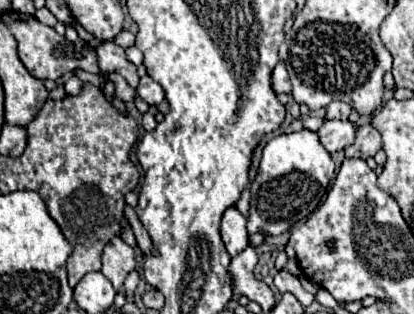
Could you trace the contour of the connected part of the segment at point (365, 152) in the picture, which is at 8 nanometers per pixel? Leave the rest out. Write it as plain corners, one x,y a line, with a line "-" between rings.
362,124
356,128
356,140
344,150
348,158
372,158
382,148
378,130
372,124

